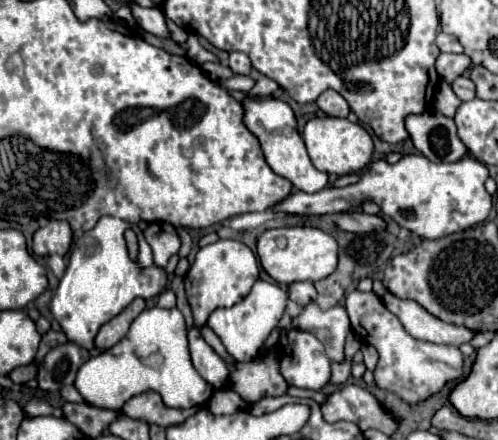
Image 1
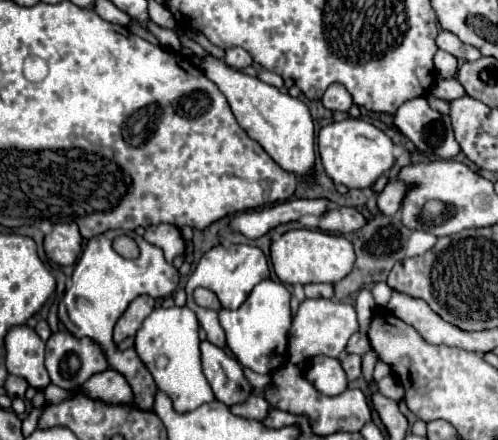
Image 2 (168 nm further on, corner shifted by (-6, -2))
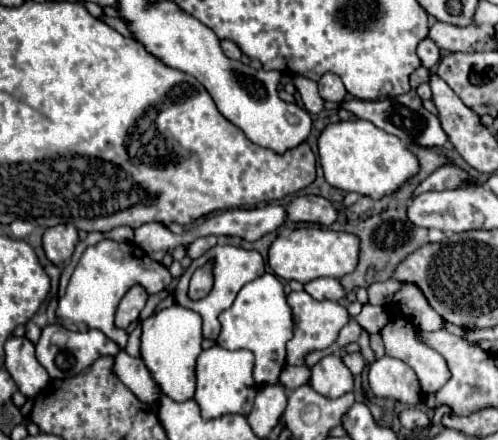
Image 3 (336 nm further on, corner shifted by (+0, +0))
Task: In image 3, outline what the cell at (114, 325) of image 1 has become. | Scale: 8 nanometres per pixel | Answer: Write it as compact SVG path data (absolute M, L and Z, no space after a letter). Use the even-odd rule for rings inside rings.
M132 286L116 310L116 326L126 330L132 322L136 322L146 300L148 300L148 292L142 286Z

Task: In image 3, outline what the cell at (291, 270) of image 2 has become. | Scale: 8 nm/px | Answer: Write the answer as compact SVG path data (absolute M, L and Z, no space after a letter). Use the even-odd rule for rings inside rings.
M298 228L290 236L278 236L268 250L268 264L278 278L298 280L302 284L316 278L342 278L358 264L358 236L324 228Z

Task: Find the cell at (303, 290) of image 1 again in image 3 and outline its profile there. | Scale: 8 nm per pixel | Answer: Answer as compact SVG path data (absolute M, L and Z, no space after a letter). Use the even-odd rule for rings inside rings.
M318 278L304 284L304 290L316 300L338 300L344 296L344 288L336 278Z

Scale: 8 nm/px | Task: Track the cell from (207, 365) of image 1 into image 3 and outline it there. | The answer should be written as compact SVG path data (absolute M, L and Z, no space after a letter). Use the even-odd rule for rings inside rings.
M216 344L216 346L200 352L198 364L196 364L198 384L196 384L194 400L198 402L204 418L218 418L224 414L248 416L248 412L252 410L254 396L256 396L252 366L254 366L254 356L248 350L230 352Z

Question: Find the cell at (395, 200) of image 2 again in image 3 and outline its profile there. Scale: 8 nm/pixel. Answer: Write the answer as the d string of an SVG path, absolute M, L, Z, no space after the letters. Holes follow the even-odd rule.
M446 164L446 166L438 168L438 170L434 170L426 180L422 180L416 186L416 190L414 190L412 196L422 194L422 192L428 192L428 190L448 190L448 188L456 188L456 186L466 184L466 182L474 182L474 180L470 180L468 174L462 172L460 168L456 168L452 164Z

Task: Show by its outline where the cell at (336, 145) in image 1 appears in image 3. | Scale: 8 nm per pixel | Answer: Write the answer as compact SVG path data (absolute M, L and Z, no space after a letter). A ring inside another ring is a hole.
M368 120L328 124L318 138L318 156L324 178L330 186L370 198L382 198L384 194L396 192L410 176L418 172L418 160L402 144L402 140L376 128Z

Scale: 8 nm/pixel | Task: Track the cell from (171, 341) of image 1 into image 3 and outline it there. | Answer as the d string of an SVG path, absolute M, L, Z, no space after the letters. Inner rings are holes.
M178 304L158 310L146 320L140 320L140 354L160 390L176 402L192 400L196 390L196 358L202 352L202 320L196 312Z

